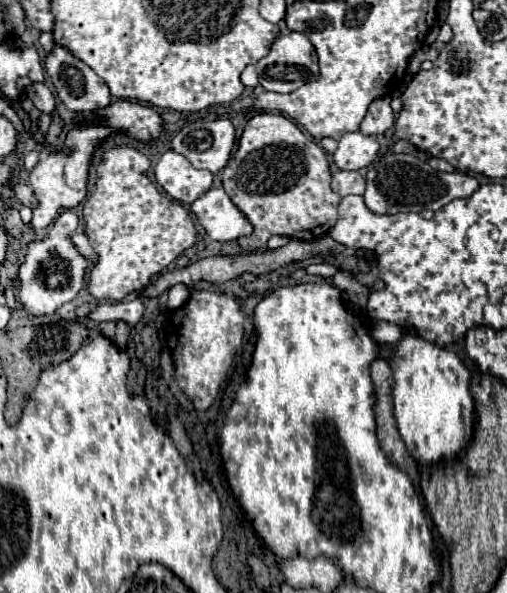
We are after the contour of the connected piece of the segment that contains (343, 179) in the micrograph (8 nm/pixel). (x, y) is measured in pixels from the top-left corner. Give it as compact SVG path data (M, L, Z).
M337 171L333 175L331 187L341 197L345 197L345 195L363 195L365 193L365 179L359 171Z

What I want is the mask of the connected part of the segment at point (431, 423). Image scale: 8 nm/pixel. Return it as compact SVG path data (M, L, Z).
M405 335L397 345L391 369L395 375L395 419L411 457L419 465L441 461L441 457L457 457L465 449L469 433L473 433L471 371L453 351L413 335Z

